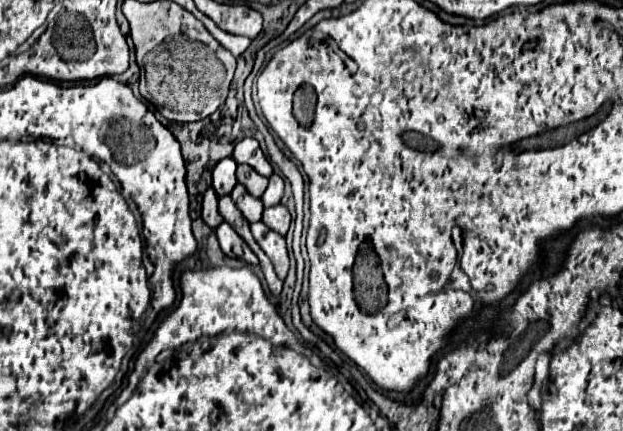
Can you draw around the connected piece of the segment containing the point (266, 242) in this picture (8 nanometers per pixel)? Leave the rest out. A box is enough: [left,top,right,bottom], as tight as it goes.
[251,222,289,280]

